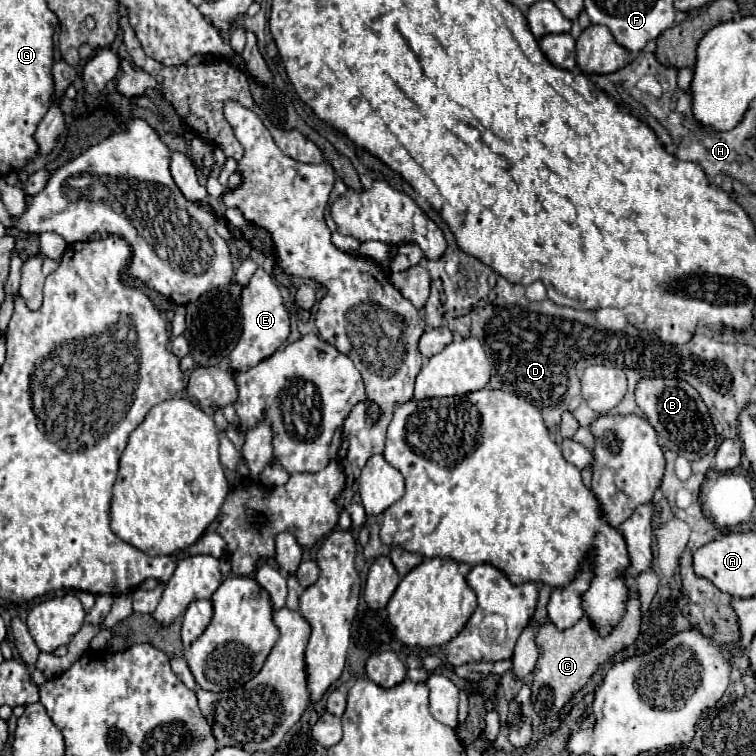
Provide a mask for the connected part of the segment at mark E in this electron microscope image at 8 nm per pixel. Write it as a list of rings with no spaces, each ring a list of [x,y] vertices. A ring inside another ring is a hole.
[[[262,267],[252,275],[250,283],[242,291],[242,317],[244,317],[244,327],[242,327],[242,337],[234,351],[230,353],[230,367],[232,371],[244,373],[252,367],[256,367],[260,361],[276,353],[280,345],[284,345],[288,333],[290,333],[290,315],[284,309],[282,295],[276,287],[273,276],[266,273]]]

